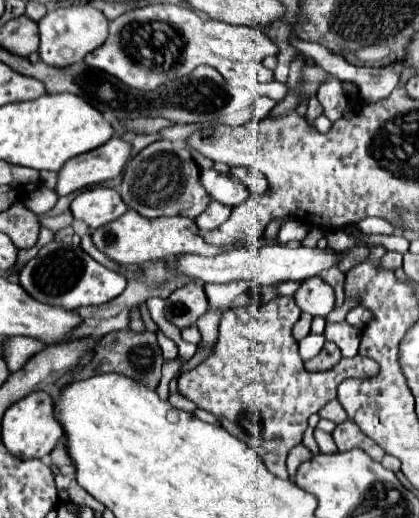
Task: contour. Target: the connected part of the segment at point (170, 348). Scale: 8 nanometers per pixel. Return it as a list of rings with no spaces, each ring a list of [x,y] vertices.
[[[158,330],[158,344],[160,344],[162,354],[164,354],[164,358],[166,358],[166,360],[172,360],[172,358],[176,358],[176,356],[178,356],[178,346],[176,346],[176,342],[174,342],[174,340],[170,340],[168,336],[164,336],[164,332],[162,332],[162,330]]]

